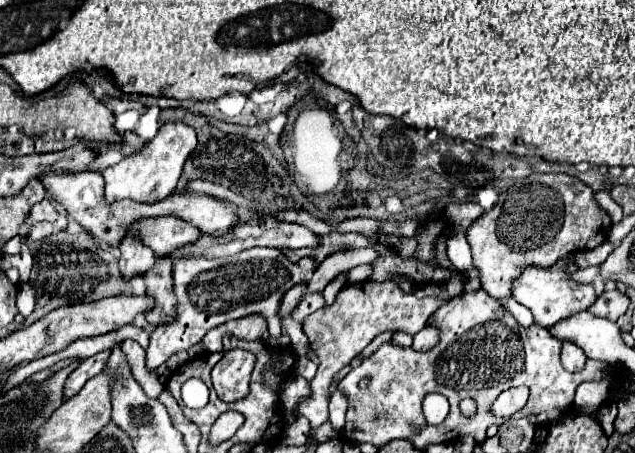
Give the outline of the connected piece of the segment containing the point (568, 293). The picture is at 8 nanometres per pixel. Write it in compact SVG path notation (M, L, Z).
M564 257L564 259L558 259L556 265L552 265L550 269L528 267L522 273L522 277L518 281L514 281L514 287L512 287L514 299L532 311L534 323L538 323L546 329L550 329L560 319L566 319L566 317L576 315L580 311L586 311L590 307L590 303L594 303L594 299L596 299L594 287L590 283L588 285L578 285L570 279L570 275L564 271L564 267L568 263L572 263L572 259Z

